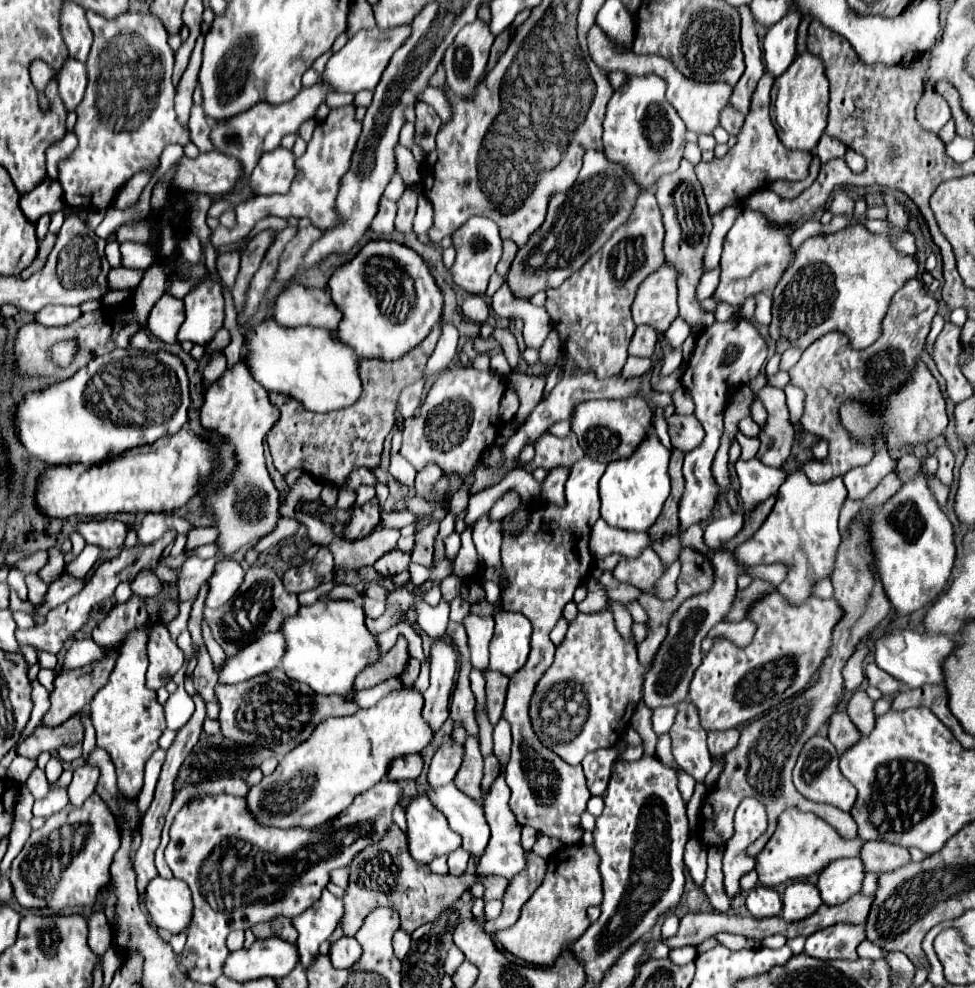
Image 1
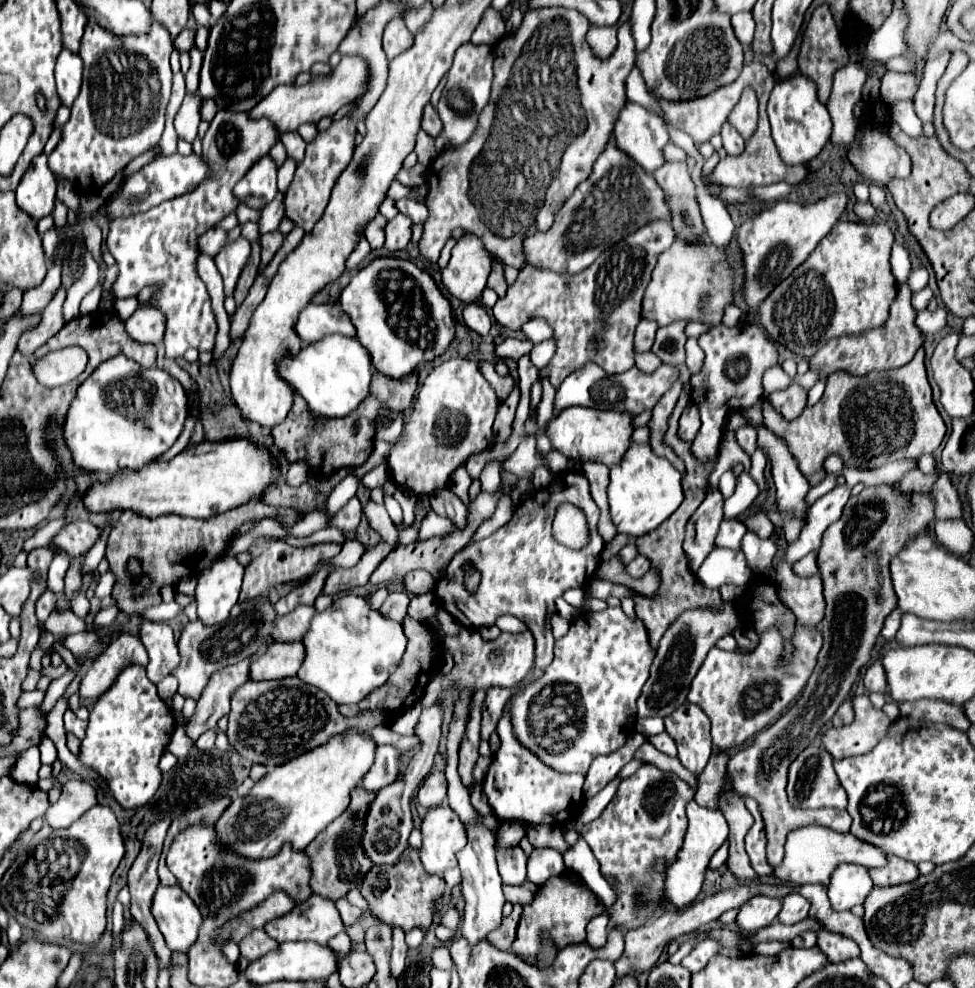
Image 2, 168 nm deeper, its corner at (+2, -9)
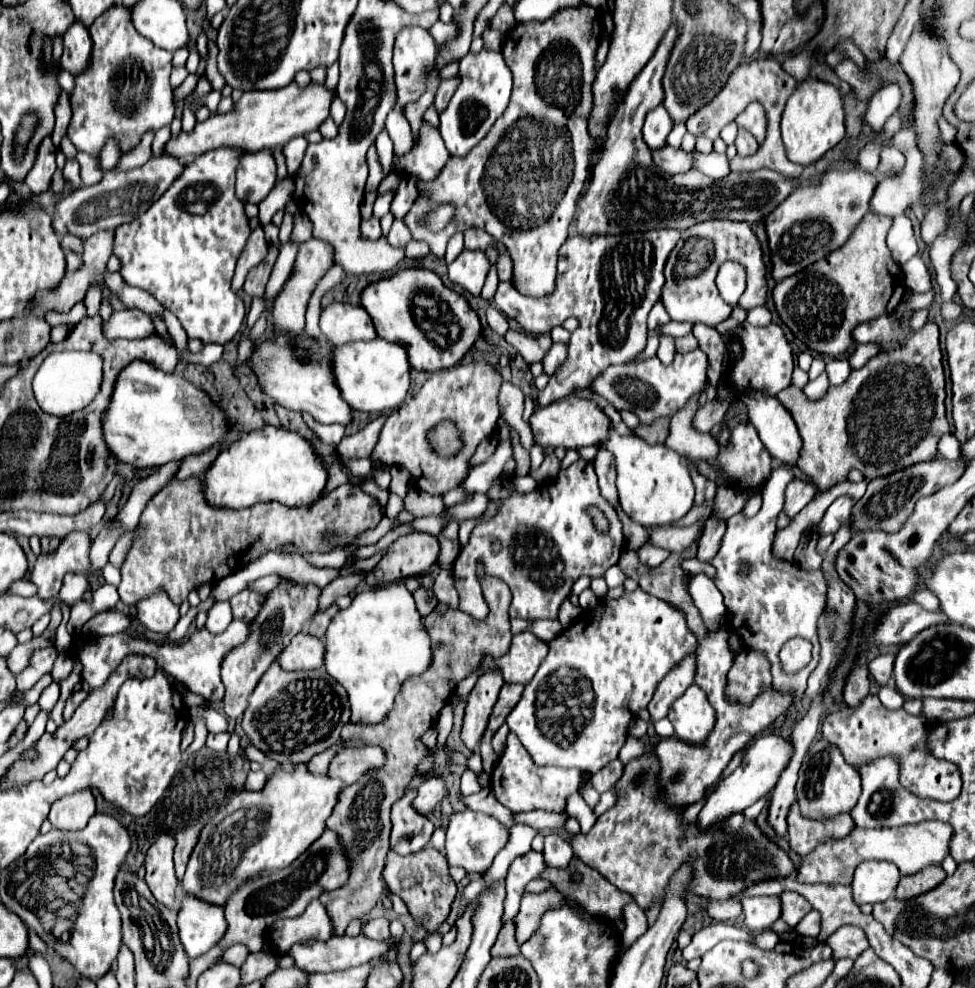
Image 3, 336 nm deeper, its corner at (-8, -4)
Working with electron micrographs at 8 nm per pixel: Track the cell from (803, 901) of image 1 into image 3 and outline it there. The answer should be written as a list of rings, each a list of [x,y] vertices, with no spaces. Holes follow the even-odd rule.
[[[784,892],[780,894],[782,900],[782,920],[788,926],[796,926],[796,922],[800,922],[800,918],[804,918],[804,914],[808,914],[812,910],[810,902],[798,894],[798,892]]]

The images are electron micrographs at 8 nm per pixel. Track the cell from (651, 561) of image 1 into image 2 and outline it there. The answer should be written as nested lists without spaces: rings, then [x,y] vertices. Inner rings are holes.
[[[638,555],[632,563],[628,563],[628,573],[632,577],[642,577],[650,569],[650,561],[644,555]]]

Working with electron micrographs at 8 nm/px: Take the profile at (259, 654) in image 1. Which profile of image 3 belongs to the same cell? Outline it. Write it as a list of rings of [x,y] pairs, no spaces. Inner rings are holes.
[[[300,632],[280,652],[276,662],[284,670],[316,670],[322,666],[322,656],[324,656],[324,642],[316,636]]]

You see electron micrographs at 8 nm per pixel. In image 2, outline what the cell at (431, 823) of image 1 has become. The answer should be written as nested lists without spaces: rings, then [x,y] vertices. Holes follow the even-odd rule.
[[[438,805],[428,809],[424,821],[422,821],[422,835],[424,835],[424,845],[420,849],[420,859],[422,865],[428,873],[438,873],[442,875],[446,869],[452,869],[458,865],[456,853],[466,845],[466,825],[458,819],[458,815],[448,807],[448,805]]]

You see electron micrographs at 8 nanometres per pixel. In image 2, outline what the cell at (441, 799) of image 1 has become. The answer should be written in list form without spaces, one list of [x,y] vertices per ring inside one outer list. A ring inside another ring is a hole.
[[[466,825],[466,827],[468,827],[468,845],[458,853],[458,867],[462,871],[462,895],[464,895],[460,933],[470,943],[470,947],[474,947],[500,925],[502,905],[506,899],[502,895],[502,879],[496,867],[494,833],[480,825]]]

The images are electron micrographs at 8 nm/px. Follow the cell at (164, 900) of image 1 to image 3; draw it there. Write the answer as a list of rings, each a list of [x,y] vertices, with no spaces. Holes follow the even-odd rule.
[[[182,894],[178,910],[178,936],[188,958],[202,956],[224,936],[222,906],[208,904],[192,894]]]

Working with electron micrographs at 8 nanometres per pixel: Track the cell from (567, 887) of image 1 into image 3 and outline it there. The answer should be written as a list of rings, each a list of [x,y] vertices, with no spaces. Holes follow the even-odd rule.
[[[546,890],[540,894],[524,894],[522,896],[522,906],[518,916],[514,918],[516,922],[516,940],[520,944],[528,942],[528,938],[532,938],[532,934],[540,928],[540,920],[548,910],[556,910],[562,908],[568,902],[568,906],[572,906],[576,912],[582,910],[582,906],[574,900],[568,900],[564,894],[560,894],[558,890]]]

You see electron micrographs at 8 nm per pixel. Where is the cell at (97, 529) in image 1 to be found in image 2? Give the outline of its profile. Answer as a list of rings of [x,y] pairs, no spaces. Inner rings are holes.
[[[76,521],[68,523],[58,535],[52,537],[52,545],[58,549],[64,549],[70,557],[78,557],[86,553],[96,539],[100,537],[100,529],[92,525],[90,521]]]

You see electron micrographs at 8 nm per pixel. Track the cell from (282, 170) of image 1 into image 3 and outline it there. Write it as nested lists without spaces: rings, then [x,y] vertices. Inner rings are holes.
[[[264,148],[258,152],[248,152],[240,158],[240,166],[236,170],[236,196],[242,202],[260,204],[276,182],[276,160],[272,150]]]

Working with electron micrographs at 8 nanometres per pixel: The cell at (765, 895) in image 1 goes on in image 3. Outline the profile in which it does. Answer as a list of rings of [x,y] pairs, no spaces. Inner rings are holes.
[[[780,896],[744,898],[744,922],[752,932],[768,930],[780,918]]]

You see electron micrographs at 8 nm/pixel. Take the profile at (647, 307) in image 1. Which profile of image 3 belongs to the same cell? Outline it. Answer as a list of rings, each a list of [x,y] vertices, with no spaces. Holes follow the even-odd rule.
[[[708,220],[708,222],[700,222],[688,230],[682,232],[682,240],[676,244],[676,248],[670,252],[668,260],[666,260],[666,268],[664,268],[664,274],[666,274],[666,284],[662,288],[662,298],[660,302],[664,304],[666,312],[670,314],[672,320],[678,320],[678,322],[700,322],[700,324],[706,324],[710,328],[716,328],[720,322],[728,320],[730,314],[732,314],[732,306],[726,304],[722,298],[720,298],[720,292],[716,288],[716,274],[718,274],[718,268],[724,260],[736,260],[740,262],[744,268],[746,268],[746,274],[748,274],[748,286],[746,286],[746,292],[742,294],[738,306],[742,306],[744,310],[750,310],[754,306],[762,306],[766,302],[766,268],[764,268],[764,262],[762,262],[762,250],[760,250],[760,244],[758,244],[758,238],[756,234],[752,232],[752,226],[748,222],[732,222],[732,220]],[[688,246],[690,250],[684,252],[682,248]]]

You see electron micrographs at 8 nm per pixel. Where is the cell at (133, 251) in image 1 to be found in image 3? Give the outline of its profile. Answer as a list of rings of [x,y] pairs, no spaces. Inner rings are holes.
[[[92,286],[85,295],[84,303],[87,309],[87,317],[94,317],[99,315],[99,308],[101,299],[103,297],[103,290],[99,286]]]

